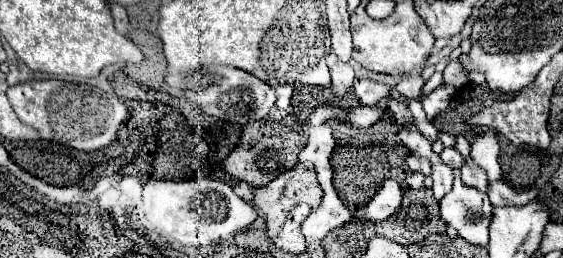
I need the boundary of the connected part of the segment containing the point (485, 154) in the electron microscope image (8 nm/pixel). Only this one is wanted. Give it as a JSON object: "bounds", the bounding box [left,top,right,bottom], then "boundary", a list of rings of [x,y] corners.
{"bounds":[472,133,504,181],"boundary":[[[490,133],[478,135],[476,141],[472,143],[472,159],[474,163],[478,163],[488,171],[490,181],[504,181],[504,173],[498,165],[498,153],[500,153],[500,145],[496,135]]]}

